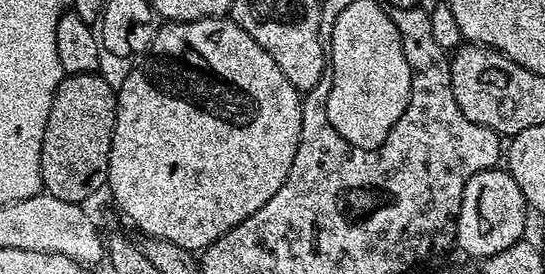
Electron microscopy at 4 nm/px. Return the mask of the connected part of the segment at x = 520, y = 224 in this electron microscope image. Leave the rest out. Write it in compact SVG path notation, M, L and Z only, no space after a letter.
M496 167L472 174L472 178L468 178L468 186L464 186L460 202L457 247L462 247L468 255L478 256L477 258L508 250L508 246L527 235L526 212L528 213L528 205L524 194L520 186L516 186L516 178L512 178L509 172Z

